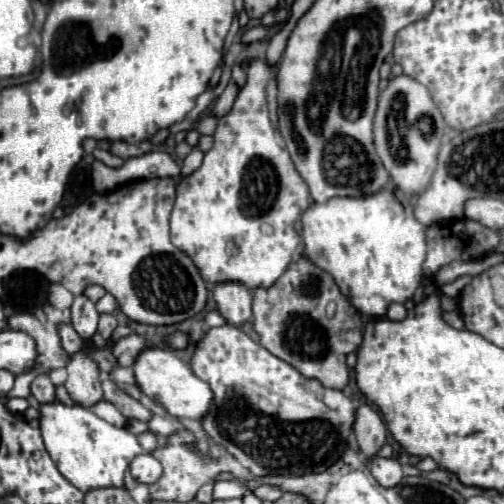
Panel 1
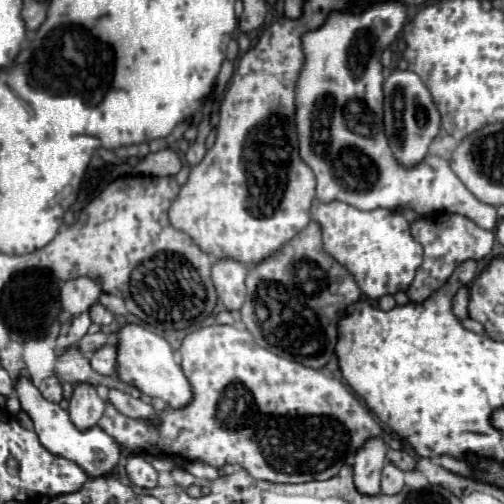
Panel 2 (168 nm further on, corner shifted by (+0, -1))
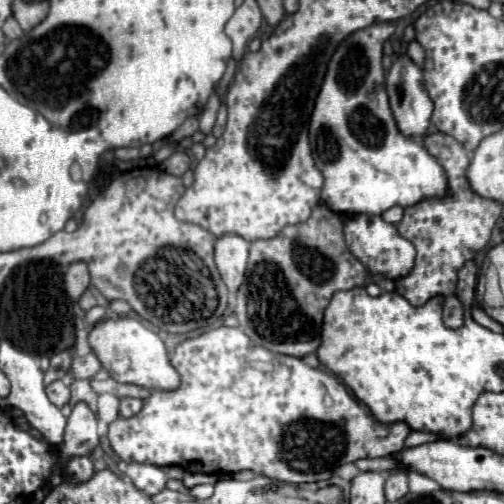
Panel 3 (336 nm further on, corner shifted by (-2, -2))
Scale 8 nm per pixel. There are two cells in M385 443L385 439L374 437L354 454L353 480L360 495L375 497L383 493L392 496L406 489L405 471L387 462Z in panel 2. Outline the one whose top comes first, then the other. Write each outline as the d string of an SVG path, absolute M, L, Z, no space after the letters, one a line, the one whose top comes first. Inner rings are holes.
M374 437L354 454L353 480L360 495L375 497L381 494L382 470L387 463L385 443L385 439Z
M389 462L384 464L381 476L381 493L392 496L405 491L405 475L405 471L401 471L396 465Z

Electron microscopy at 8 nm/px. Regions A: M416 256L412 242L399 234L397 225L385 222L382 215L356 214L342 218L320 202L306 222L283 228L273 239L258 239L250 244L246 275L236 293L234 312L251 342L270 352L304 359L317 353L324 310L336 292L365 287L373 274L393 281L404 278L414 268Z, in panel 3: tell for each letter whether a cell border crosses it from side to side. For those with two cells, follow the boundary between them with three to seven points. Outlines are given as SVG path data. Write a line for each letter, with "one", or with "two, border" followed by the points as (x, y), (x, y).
A: two, border (343, 218), (342, 234), (346, 246), (365, 268), (368, 279)

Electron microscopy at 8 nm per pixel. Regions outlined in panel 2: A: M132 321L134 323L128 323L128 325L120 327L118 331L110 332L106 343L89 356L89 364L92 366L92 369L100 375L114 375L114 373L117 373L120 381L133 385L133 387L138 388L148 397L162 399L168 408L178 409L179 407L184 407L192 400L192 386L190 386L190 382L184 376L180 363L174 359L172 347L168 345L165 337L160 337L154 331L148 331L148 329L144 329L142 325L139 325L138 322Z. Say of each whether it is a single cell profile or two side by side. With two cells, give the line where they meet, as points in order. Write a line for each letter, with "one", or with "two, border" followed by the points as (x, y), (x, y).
A: two, border (113, 331), (116, 338), (116, 372)

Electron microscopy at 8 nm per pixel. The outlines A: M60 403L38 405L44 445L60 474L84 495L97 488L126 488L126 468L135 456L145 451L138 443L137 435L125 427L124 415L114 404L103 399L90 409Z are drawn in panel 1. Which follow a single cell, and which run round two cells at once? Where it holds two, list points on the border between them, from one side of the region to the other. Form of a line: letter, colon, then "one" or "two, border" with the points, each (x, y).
A: two, border (89, 410), (109, 423), (124, 427)

